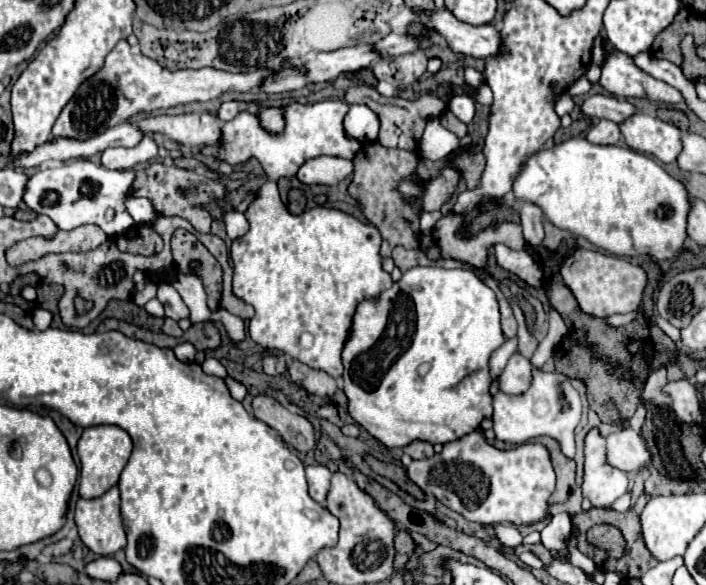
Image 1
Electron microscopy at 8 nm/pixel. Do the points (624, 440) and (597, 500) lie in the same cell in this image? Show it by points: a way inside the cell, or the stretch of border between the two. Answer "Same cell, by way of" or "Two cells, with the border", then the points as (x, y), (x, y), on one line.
Two cells, with the border (605, 437), (607, 446), (607, 461), (609, 462), (609, 465), (612, 465), (617, 469), (623, 470), (624, 472), (627, 472), (630, 475)

